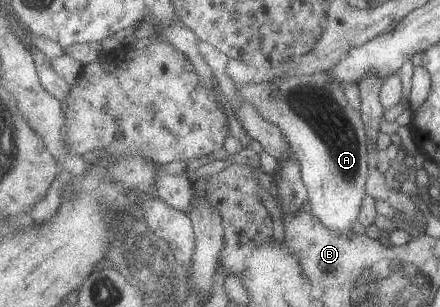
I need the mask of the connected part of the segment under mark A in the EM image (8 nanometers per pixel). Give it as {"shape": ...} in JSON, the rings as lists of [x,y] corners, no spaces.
{"shape":[[[327,72],[312,75],[278,77],[260,84],[240,86],[239,93],[246,102],[254,104],[258,112],[272,124],[282,129],[302,167],[304,184],[309,189],[309,202],[314,216],[326,224],[332,232],[350,234],[360,218],[362,202],[366,196],[368,176],[368,138],[361,111],[356,111],[344,94],[344,84],[334,80]]]}

